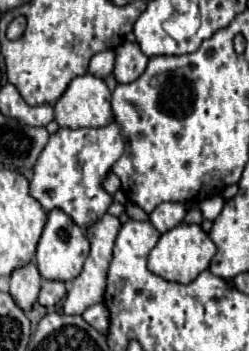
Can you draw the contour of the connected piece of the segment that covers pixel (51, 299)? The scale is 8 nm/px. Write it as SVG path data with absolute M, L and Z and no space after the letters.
M44 280L44 282L42 282L42 288L40 288L40 294L38 294L38 304L46 306L46 308L52 308L52 306L56 306L64 296L66 296L66 286L64 286L64 282Z

